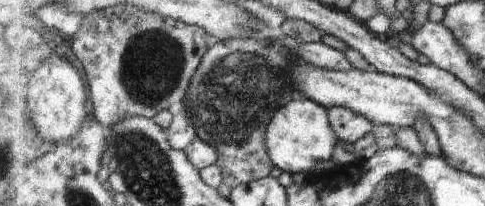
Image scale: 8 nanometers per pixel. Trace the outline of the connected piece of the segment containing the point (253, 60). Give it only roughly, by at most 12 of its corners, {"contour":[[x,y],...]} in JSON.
{"contour":[[281,32],[215,41],[183,100],[224,184],[270,177],[272,118],[308,98],[298,56],[355,68]]}

